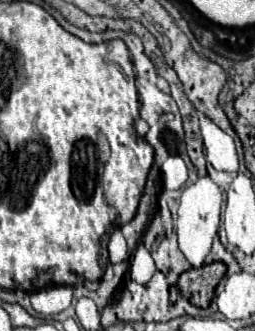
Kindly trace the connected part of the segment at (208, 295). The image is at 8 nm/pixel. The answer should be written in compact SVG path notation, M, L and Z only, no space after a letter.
M211 263L197 269L189 269L179 277L179 291L197 307L209 307L217 283L223 279L227 267L223 263Z

